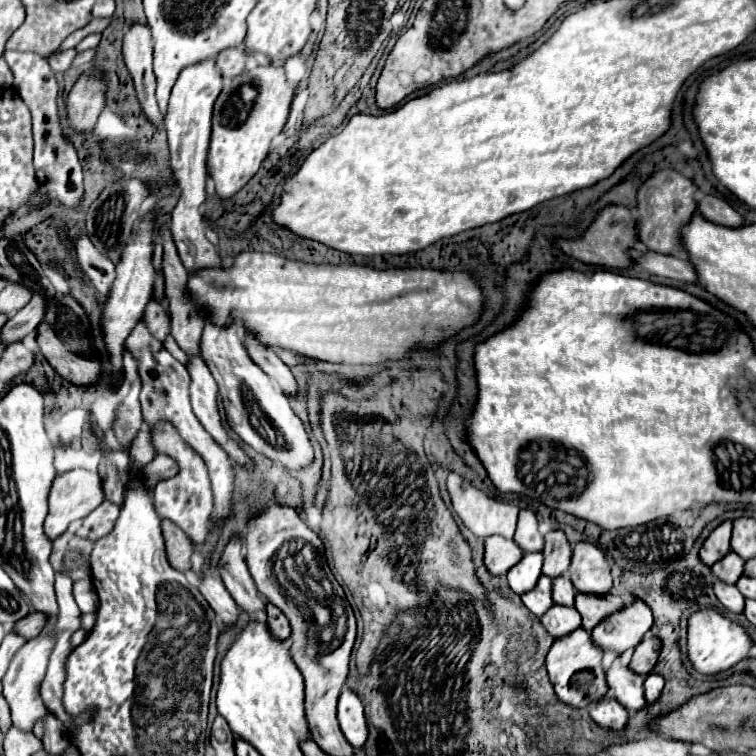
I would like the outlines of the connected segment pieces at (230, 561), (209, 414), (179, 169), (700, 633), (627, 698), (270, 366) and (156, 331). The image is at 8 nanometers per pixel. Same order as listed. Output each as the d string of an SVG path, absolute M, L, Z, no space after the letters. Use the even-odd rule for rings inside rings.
M233 534L229 544L225 546L225 550L221 552L219 570L221 570L223 584L229 590L229 594L233 596L233 600L243 610L253 614L257 610L265 610L265 604L257 596L255 582L253 582L253 578L247 570L247 564L245 564L243 548L245 548L243 538L239 534Z
M189 356L187 372L191 376L191 406L203 428L217 440L217 444L227 452L227 456L239 464L249 464L247 454L227 436L221 416L217 410L217 382L213 380L209 368L201 356Z
M205 60L195 66L181 70L177 84L173 86L169 112L165 116L165 130L169 142L169 164L173 170L175 186L181 192L179 200L171 212L171 234L187 272L197 272L197 268L221 268L221 260L215 246L203 234L203 220L199 206L205 200L205 180L207 180L207 146L211 138L211 114L213 104L221 92L221 74L215 60Z
M699 610L695 614L691 614L689 618L689 660L693 662L695 670L699 670L701 674L717 674L721 670L727 670L731 666L735 666L739 660L743 660L749 652L749 636L747 632L737 624L731 622L729 618L721 616L715 610Z
M617 656L607 670L607 684L609 694L615 696L627 710L635 712L647 704L643 698L643 676L631 672L629 666L625 666L623 656Z
M243 336L243 344L251 356L251 360L261 366L263 372L267 372L285 394L295 394L297 384L295 378L291 374L291 370L287 368L287 364L279 358L275 348L261 348L261 344L257 344L257 340L249 340L249 336Z
M155 294L149 298L149 304L145 306L145 318L143 320L149 326L149 330L153 332L153 336L157 336L163 342L165 336L169 334L169 316L163 312L161 302L155 298Z

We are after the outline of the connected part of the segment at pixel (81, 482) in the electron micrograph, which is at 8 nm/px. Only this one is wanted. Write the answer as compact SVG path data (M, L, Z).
M69 470L65 474L59 474L53 480L51 492L49 492L49 514L45 520L45 534L49 540L55 540L61 536L71 522L83 520L89 512L93 512L101 502L105 500L105 490L103 490L103 480L99 476L99 470Z

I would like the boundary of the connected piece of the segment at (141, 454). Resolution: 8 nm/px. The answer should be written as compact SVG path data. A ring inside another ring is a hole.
M143 428L131 446L131 458L143 466L143 464L149 464L153 460L153 456L155 456L155 452L153 452L153 446L149 440L149 432Z

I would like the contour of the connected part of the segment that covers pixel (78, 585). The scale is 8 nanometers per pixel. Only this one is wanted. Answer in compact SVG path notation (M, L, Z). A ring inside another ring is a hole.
M79 580L73 584L73 596L81 612L95 612L97 610L97 592L91 580Z

